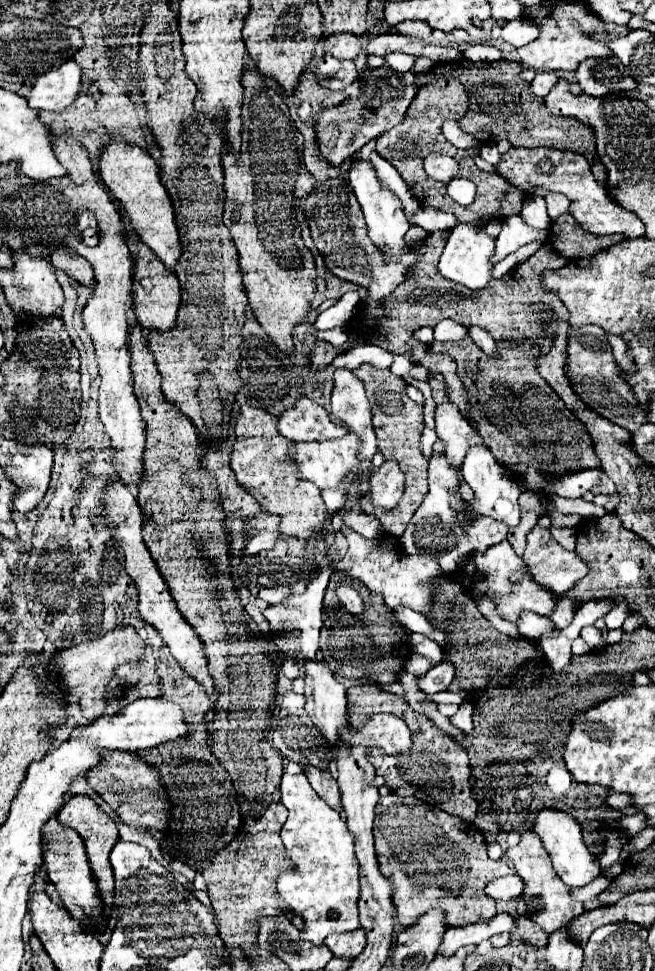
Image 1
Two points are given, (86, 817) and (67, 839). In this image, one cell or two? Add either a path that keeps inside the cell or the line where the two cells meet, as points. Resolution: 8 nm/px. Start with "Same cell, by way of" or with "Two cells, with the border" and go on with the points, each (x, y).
Two cells, with the border (56, 816), (59, 823), (75, 829), (85, 842), (91, 871), (93, 871), (100, 896), (103, 900), (104, 910)

